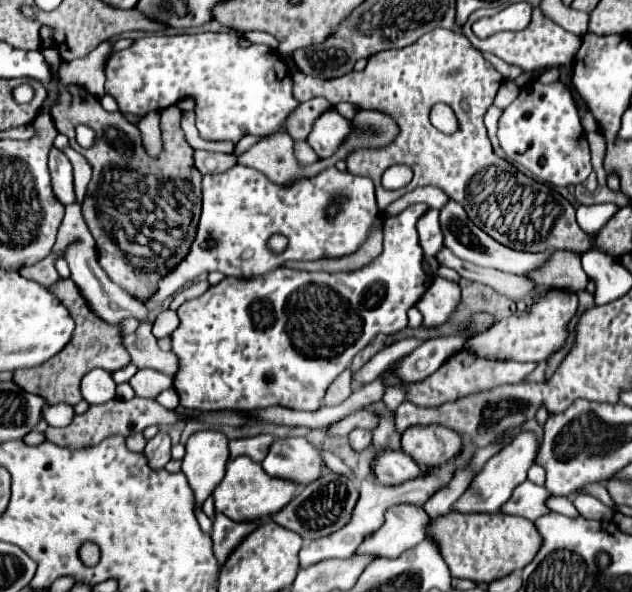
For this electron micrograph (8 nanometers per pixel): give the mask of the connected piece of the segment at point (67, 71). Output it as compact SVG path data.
M102 43L102 45L98 45L98 49L94 49L82 59L62 62L59 69L60 83L62 85L76 83L100 99L104 95L104 67L102 67L102 63L104 63L104 57L108 55L110 47L112 47L110 43Z

